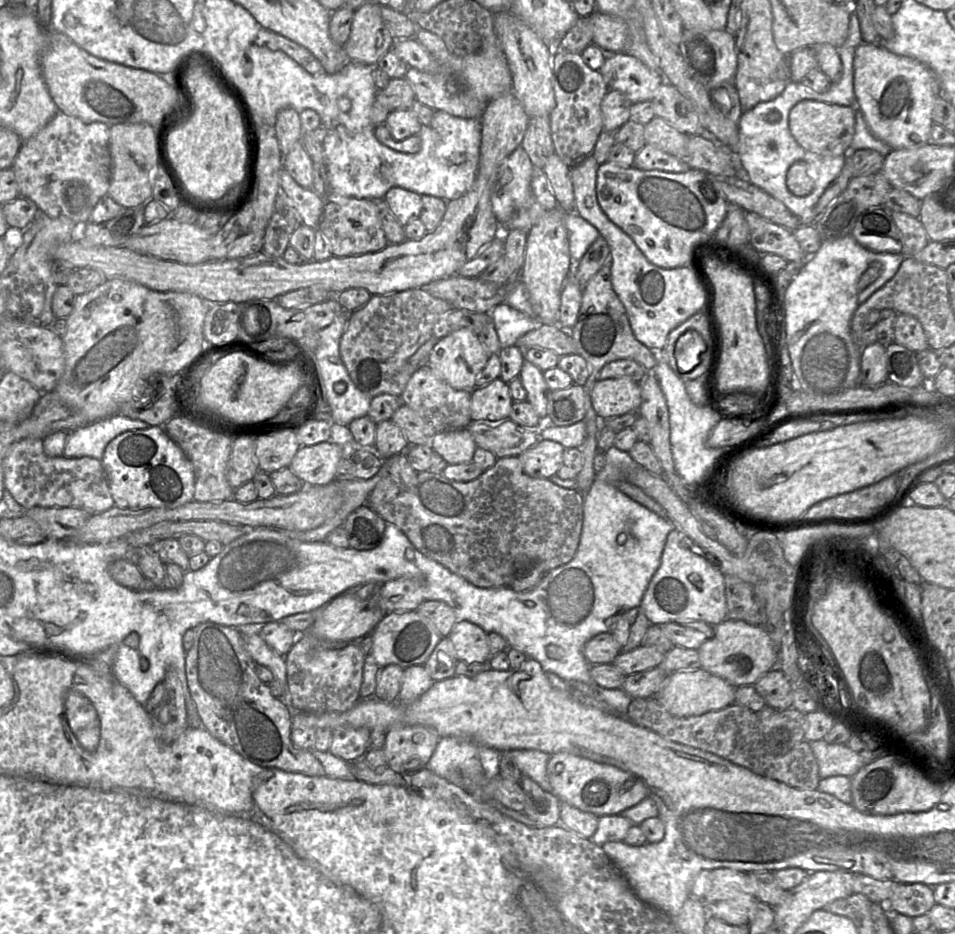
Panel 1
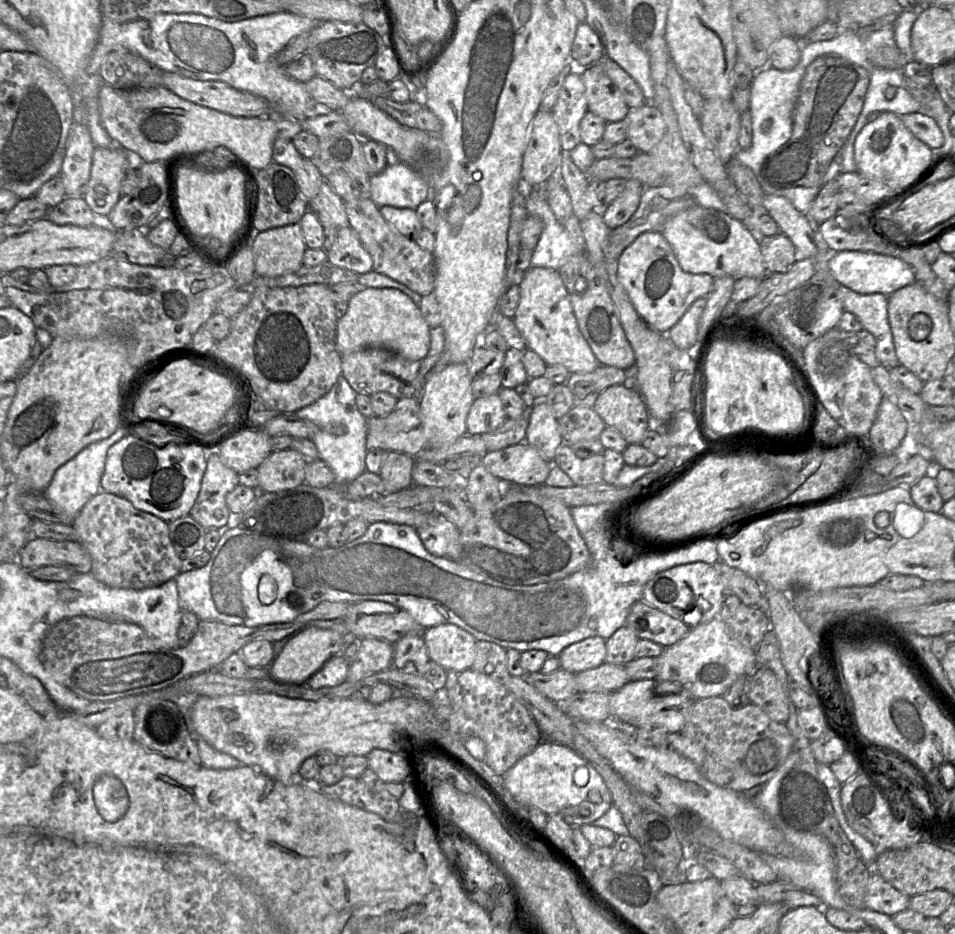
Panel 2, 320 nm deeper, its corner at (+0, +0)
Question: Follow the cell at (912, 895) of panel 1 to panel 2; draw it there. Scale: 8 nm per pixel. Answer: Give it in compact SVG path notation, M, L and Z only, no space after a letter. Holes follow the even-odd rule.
M873 872L864 899L865 908L894 916L909 908L910 897Z

